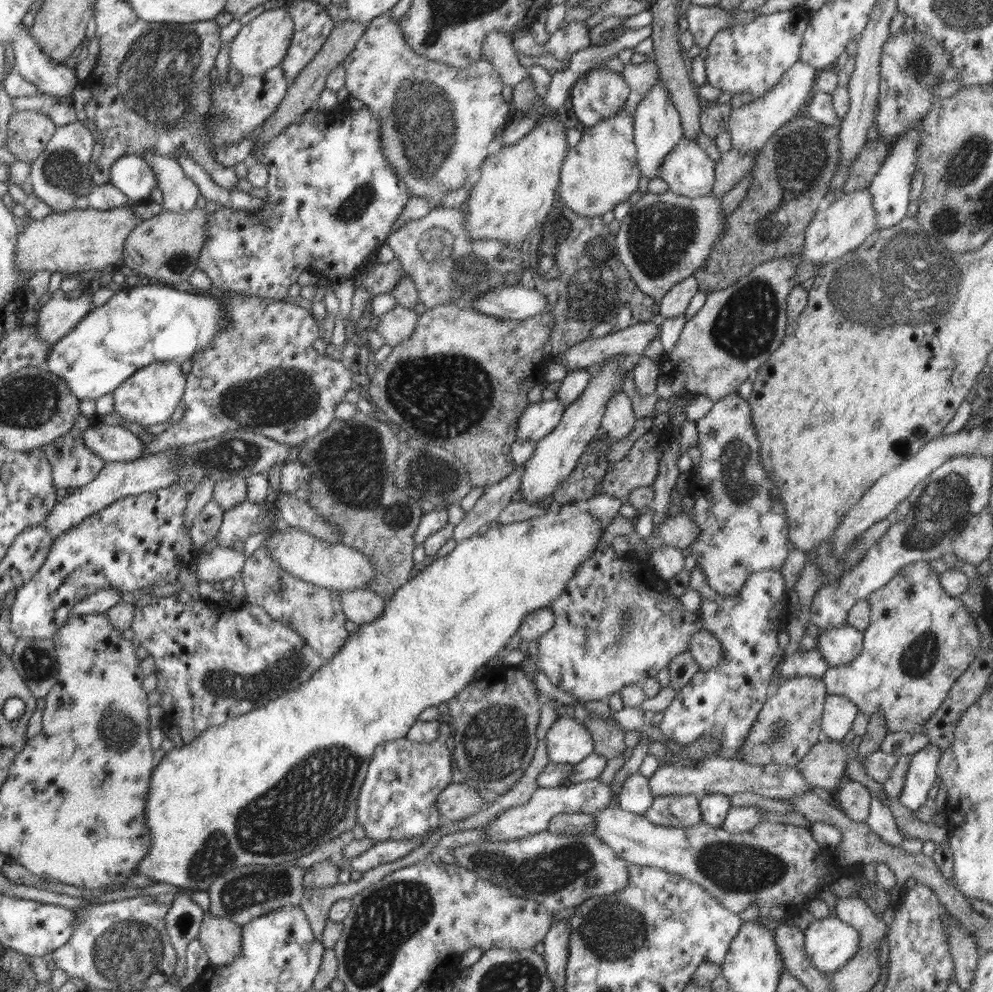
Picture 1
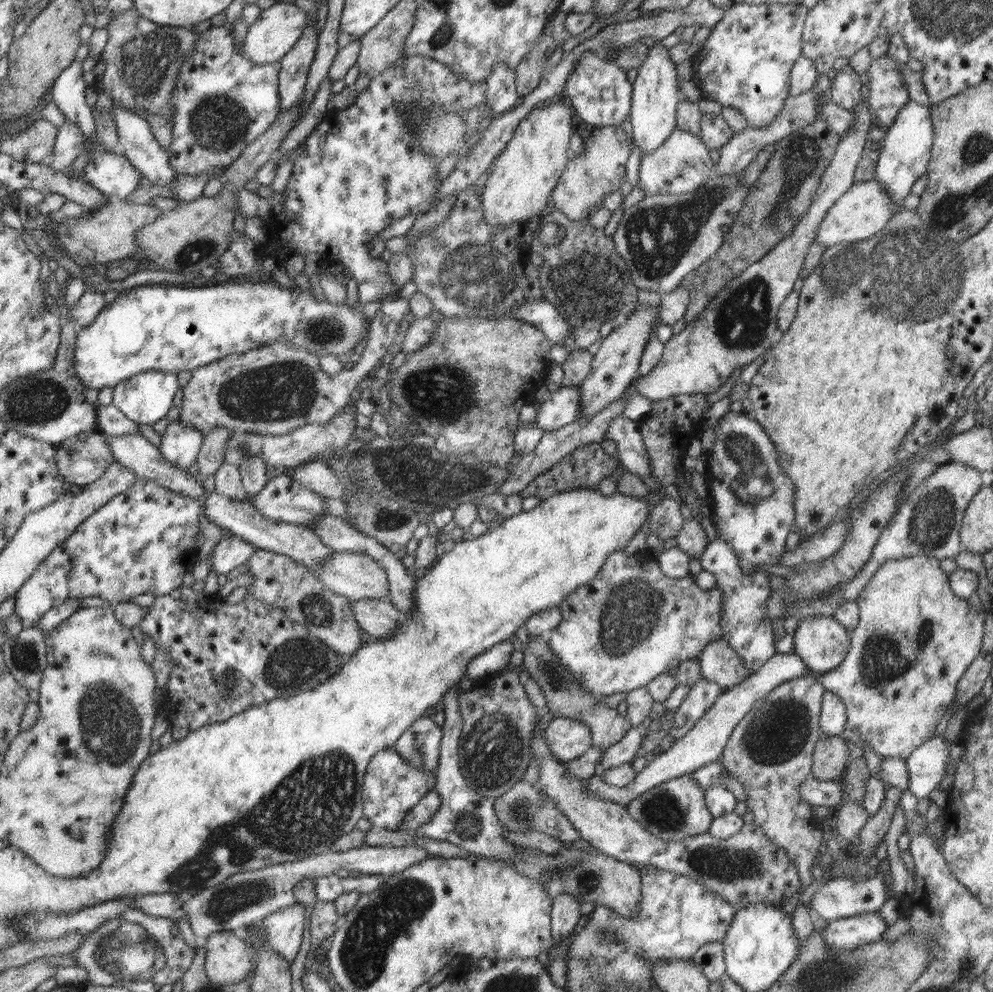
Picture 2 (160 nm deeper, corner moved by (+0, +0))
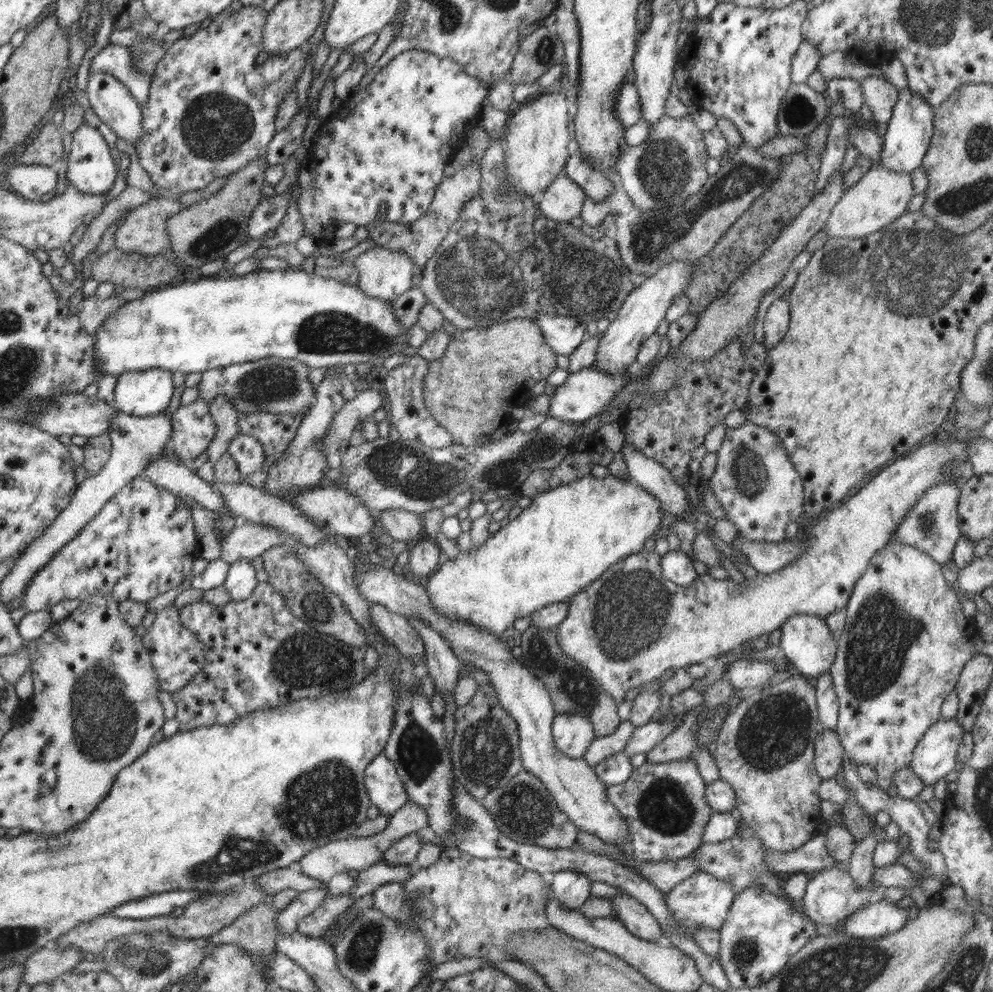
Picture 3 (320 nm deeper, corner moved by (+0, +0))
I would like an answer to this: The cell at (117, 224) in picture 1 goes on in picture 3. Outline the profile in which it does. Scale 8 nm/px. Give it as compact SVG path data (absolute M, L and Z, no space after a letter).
M163 194L156 199L150 199L124 216L123 224L118 227L115 234L115 246L127 253L141 255L168 254L171 248L171 238L166 230L166 221L172 216L178 215L183 208L179 201L169 198L167 194Z

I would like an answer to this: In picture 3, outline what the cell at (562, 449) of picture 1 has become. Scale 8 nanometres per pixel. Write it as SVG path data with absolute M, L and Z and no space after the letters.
M674 259L668 264L662 265L660 270L646 278L639 288L634 288L632 292L625 298L625 301L620 305L618 315L612 322L610 322L607 330L605 330L597 348L597 357L594 366L605 373L623 373L628 368L636 366L637 354L642 343L653 333L657 332L659 322L665 319L668 307L672 304L672 301L677 296L683 294L684 287L688 285L688 279L690 279L690 268L694 264L689 264L688 259Z

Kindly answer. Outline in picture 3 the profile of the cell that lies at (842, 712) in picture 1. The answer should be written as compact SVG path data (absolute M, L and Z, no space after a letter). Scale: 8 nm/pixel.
M829 673L821 674L813 680L816 688L818 720L830 730L835 730L838 720L838 697Z

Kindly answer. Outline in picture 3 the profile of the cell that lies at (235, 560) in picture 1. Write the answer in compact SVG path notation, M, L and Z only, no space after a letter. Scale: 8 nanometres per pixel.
M242 521L221 541L219 558L228 564L236 563L239 558L252 561L256 556L282 544L283 538L274 527Z

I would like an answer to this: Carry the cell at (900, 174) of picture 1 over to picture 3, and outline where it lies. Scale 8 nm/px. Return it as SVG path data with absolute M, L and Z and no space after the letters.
M909 88L900 89L891 119L887 122L887 131L882 140L882 153L877 165L890 172L904 172L908 176L922 167L933 136L934 113L933 106L920 95Z

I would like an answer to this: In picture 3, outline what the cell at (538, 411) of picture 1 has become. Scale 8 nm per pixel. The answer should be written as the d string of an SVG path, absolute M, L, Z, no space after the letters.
M594 365L569 373L566 382L557 386L554 395L549 399L548 417L564 422L582 422L604 413L612 399L631 381L631 368L623 373L605 373Z

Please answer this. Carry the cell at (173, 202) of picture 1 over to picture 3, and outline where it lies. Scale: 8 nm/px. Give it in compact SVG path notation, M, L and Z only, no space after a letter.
M90 73L85 92L99 120L108 124L118 138L136 150L136 144L142 138L142 111L128 87L114 75Z

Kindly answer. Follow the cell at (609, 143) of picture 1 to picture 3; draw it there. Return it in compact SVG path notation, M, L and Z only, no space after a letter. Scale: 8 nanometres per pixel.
M561 173L536 199L538 214L552 221L568 221L580 216L587 194Z

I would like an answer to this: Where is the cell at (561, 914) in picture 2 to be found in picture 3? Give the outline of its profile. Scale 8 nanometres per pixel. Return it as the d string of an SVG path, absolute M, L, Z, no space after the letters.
M561 870L554 873L552 898L568 910L579 909L590 897L591 881L582 873Z

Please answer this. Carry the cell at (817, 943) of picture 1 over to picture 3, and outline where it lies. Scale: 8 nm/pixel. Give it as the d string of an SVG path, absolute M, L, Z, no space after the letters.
M880 900L868 903L848 916L843 932L858 938L885 937L898 932L907 919L907 909Z

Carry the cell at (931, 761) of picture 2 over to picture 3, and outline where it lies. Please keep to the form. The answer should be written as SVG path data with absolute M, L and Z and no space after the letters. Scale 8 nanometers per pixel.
M940 718L924 733L914 750L910 768L926 786L955 770L958 745L964 733L956 718Z

